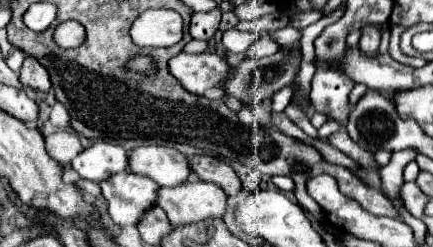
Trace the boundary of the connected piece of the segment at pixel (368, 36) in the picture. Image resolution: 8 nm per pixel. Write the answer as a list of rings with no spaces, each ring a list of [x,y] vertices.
[[[373,24],[363,26],[363,36],[359,40],[359,50],[367,56],[377,56],[379,54],[379,42],[381,42],[381,34],[377,32],[377,28]]]

